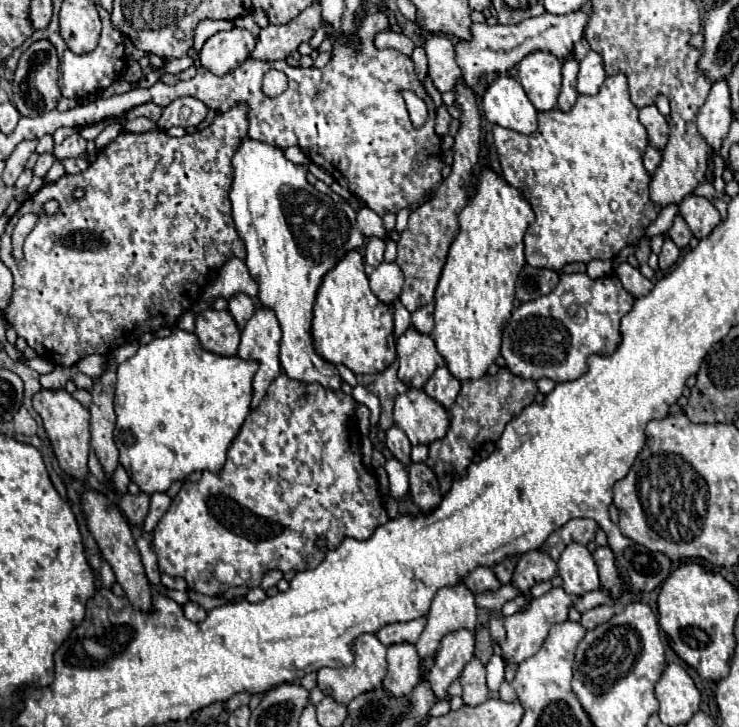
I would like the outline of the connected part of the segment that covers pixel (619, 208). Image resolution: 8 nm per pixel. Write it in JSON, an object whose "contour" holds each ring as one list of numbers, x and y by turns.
{"contour":[[623,73,607,77,597,95,579,95,569,111,551,109,539,113,539,127,531,135,493,125,503,179,521,191,535,213,535,221,525,233,525,259,531,267,559,271,567,263,611,259,627,245,635,245,649,223,659,215,659,207,649,199,651,175,643,167,647,131,639,123,639,109,629,99]]}

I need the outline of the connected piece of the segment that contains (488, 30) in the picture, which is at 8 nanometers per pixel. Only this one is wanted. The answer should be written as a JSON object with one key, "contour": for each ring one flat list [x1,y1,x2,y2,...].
{"contour":[[575,11,571,15,551,15,543,13,533,19,525,19,517,25,487,25,487,23,473,23,471,41,457,41,457,63,463,69,463,79,468,87,473,87,479,77,479,73,507,73,511,67,515,67,525,55,529,55,535,49,549,51,555,57,565,57,577,41,583,39,585,27,587,27,589,15,583,11]]}

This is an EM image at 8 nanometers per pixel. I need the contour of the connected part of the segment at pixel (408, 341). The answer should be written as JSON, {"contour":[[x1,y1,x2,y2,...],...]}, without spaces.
{"contour":[[409,327,397,339,397,357,399,357,397,377,407,387,413,389,423,389,433,371,445,363,433,339,429,335,417,333,413,327]]}

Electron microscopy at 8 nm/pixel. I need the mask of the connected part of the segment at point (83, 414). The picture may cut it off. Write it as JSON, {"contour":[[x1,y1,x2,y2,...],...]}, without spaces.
{"contour":[[41,389,35,399,33,399,33,407,39,413,39,417,43,419,43,427,49,435,49,441,53,445,53,453,59,461,59,467,71,475,73,479,79,479,85,483,87,487,87,455,89,455,89,411,75,401,65,389,59,391,49,391,49,389]]}

